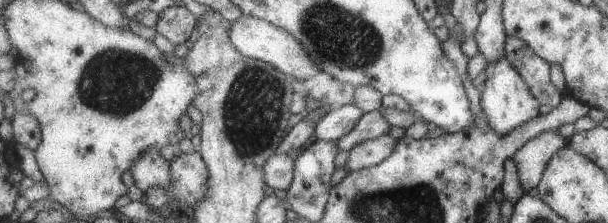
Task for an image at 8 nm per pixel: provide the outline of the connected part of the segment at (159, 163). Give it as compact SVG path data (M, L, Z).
M162 148L141 152L140 159L132 165L130 173L134 185L143 193L151 186L164 187L170 193L171 162L162 154Z

